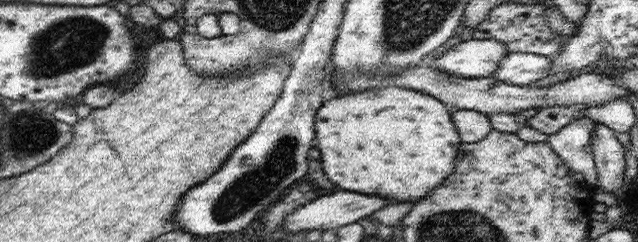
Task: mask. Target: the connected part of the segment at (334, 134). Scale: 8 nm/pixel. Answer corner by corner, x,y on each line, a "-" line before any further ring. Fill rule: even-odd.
372,87
372,89
366,89
362,93
352,93
352,95
342,95
342,97
332,98
329,101
324,102
317,111
316,116
316,139
318,139
318,147
320,147
320,153
324,155
322,157
322,163
324,163
324,171
326,175
336,183
340,185
342,189
346,191
358,191
358,193
368,193
368,195
382,195
386,199
396,199
396,201
414,201
414,199
420,199
420,197
426,197
430,195
428,191
432,191
436,185
440,185
450,173
454,173
454,159
456,159
456,153
459,145
462,143
459,138
455,123
452,116
446,109
446,104
440,100
422,92
410,91
410,89
402,89
402,87
386,87
386,89
380,89
380,87

